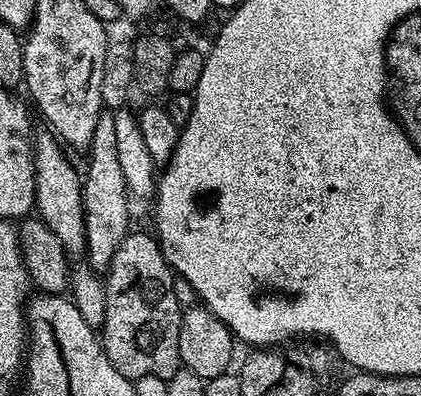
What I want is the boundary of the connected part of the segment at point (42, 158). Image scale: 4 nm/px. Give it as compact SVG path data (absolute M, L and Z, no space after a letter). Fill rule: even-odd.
M45 132L33 139L34 143L34 205L37 217L60 240L67 255L78 256L86 253L84 232L84 208L82 207L82 178L66 159L63 143L53 133Z

